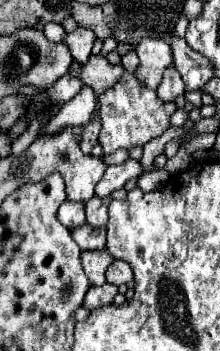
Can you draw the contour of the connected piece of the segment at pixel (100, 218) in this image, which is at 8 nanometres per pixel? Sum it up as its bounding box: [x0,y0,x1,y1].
[86,196,108,228]

